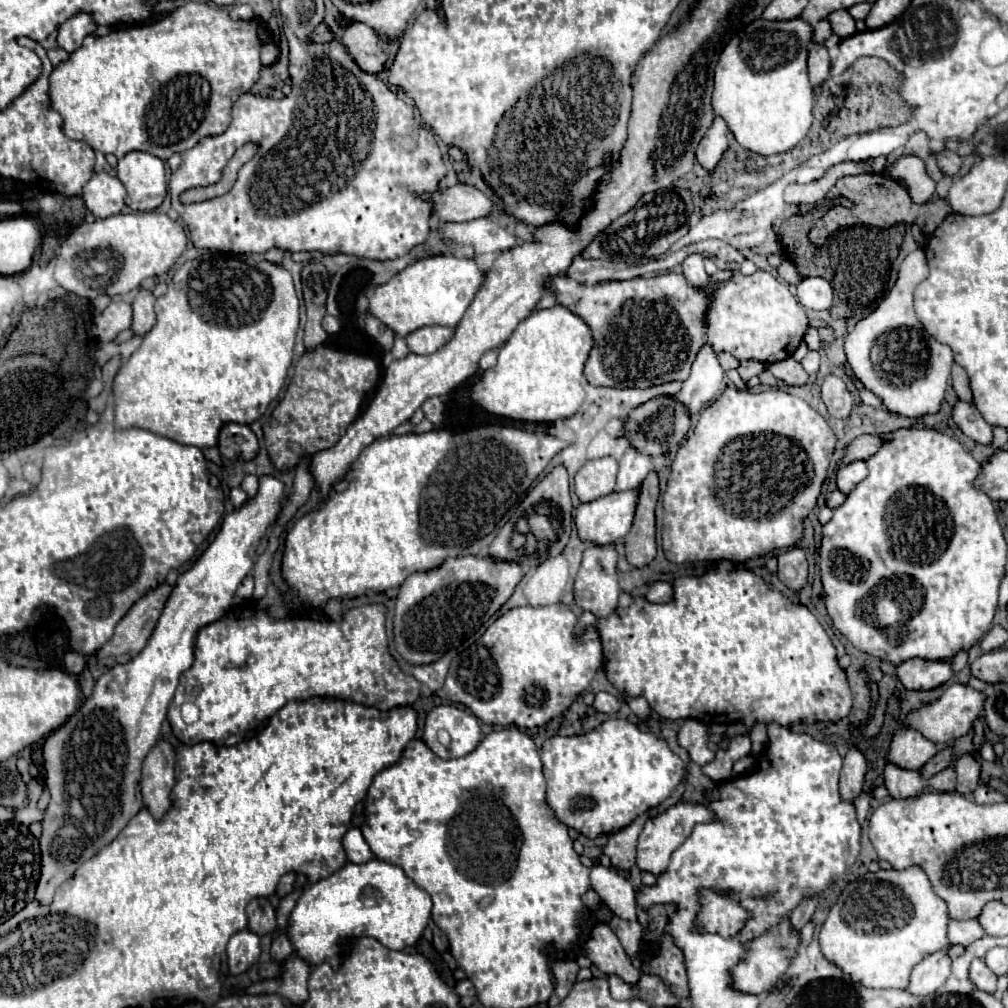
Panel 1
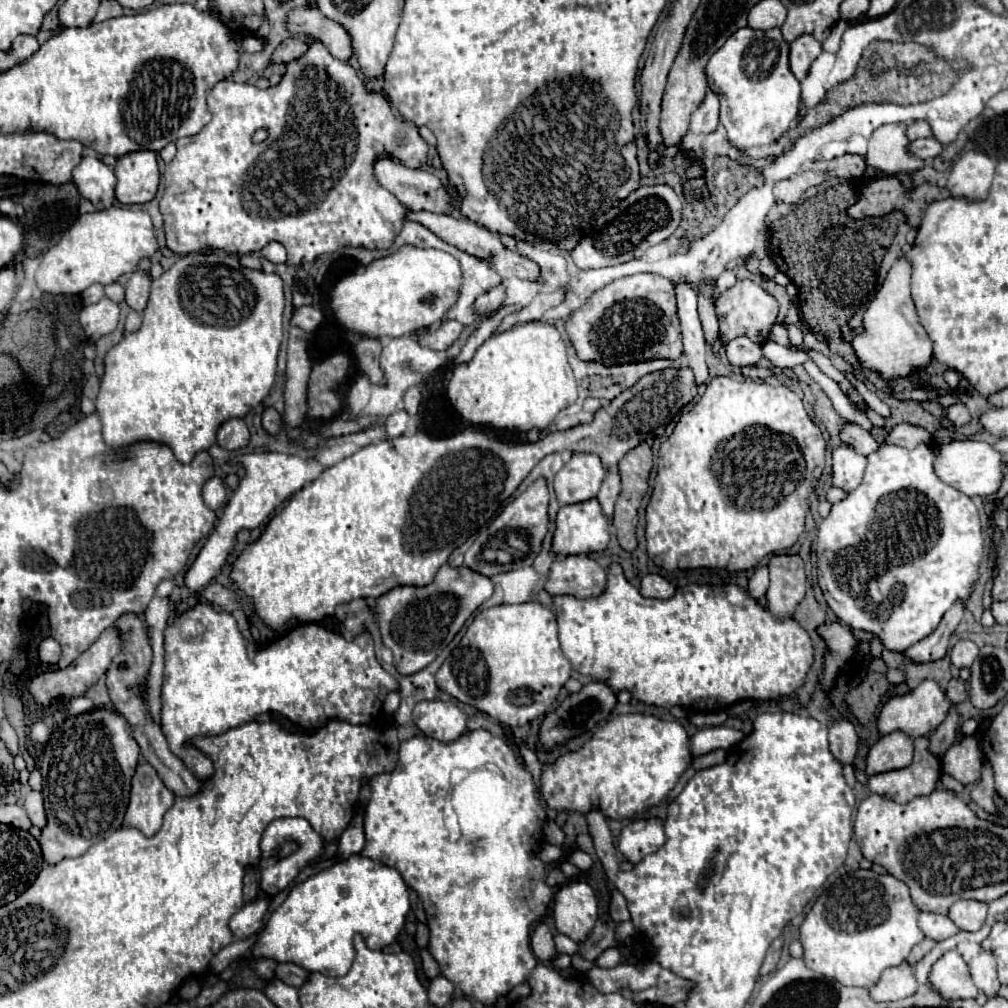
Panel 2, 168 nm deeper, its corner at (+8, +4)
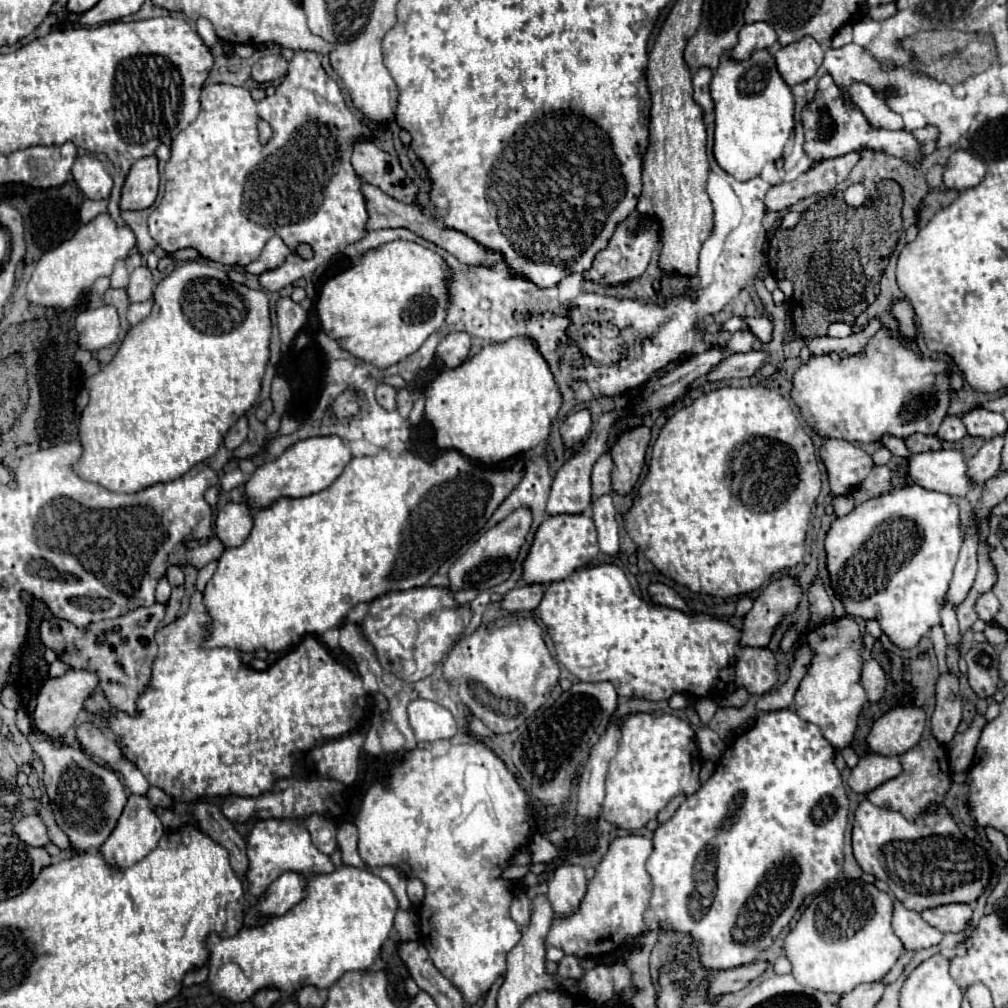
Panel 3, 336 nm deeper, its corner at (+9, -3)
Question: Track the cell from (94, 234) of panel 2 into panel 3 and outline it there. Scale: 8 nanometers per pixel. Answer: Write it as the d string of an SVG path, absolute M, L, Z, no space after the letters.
M103 213L87 225L81 225L77 233L63 245L43 253L27 283L27 299L43 307L69 309L77 303L83 291L91 289L99 277L109 277L113 273L115 261L129 261L135 245L135 231L129 225L117 225L109 213Z

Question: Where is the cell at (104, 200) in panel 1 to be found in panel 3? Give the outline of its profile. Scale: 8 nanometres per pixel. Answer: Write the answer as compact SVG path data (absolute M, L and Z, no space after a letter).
M93 155L77 157L71 173L73 173L77 187L85 193L85 197L95 199L95 201L109 199L109 193L113 189L113 179L105 171L105 167L99 159L95 159Z

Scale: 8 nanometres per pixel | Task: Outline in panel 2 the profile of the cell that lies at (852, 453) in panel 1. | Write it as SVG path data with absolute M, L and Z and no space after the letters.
M902 422L902 424L898 424L898 426L894 426L890 430L888 444L896 444L896 446L912 450L912 448L916 448L920 444L932 444L932 434L922 426Z

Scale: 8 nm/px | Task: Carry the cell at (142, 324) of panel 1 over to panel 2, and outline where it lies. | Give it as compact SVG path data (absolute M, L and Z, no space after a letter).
M144 270L132 272L132 278L126 284L126 304L132 310L142 312L146 308L146 302L150 296L150 284L152 284L152 278L148 272L144 272Z

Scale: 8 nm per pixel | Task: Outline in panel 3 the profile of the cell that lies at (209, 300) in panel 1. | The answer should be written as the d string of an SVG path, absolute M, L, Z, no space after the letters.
M209 261L179 263L165 279L161 279L157 283L157 287L153 289L153 299L155 299L155 305L153 305L151 315L147 319L143 319L139 325L131 327L127 337L123 339L119 351L111 359L111 363L105 365L97 375L87 379L89 403L87 403L87 407L81 415L81 423L79 423L79 437L81 437L85 451L83 451L83 457L79 459L79 465L75 465L75 471L79 473L79 477L99 483L105 489L111 489L115 493L137 493L139 489L145 489L147 485L173 481L175 477L185 475L193 465L211 457L219 449L223 437L227 435L227 429L255 405L255 401L261 393L261 381L265 375L265 367L267 367L269 355L271 355L269 343L271 343L273 325L271 325L269 297L265 295L265 291L257 291L257 289L249 289L247 285L233 283L221 265L215 265Z

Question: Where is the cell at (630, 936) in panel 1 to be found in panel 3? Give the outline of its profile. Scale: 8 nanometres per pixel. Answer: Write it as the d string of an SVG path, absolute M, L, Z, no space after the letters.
M565 955L563 957L563 961L559 963L559 979L563 979L563 977L573 977L573 979L583 977L581 957L577 957L577 955Z

